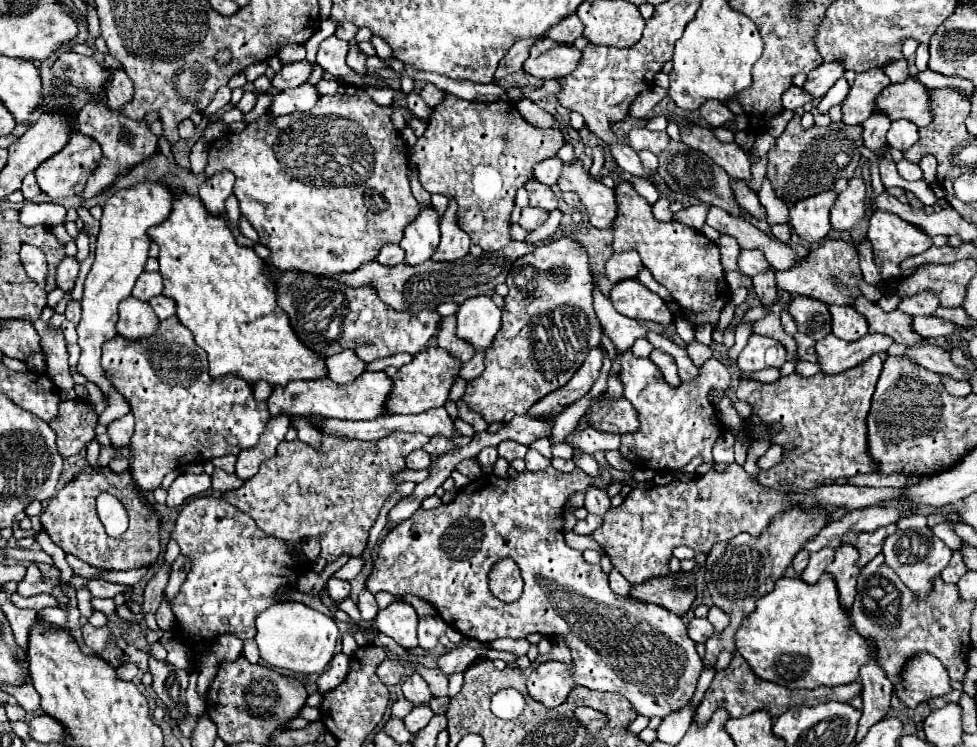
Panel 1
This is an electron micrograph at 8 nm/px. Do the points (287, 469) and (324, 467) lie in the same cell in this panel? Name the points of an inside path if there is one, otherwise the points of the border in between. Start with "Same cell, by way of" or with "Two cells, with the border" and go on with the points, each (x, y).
Same cell, by way of (307, 455)

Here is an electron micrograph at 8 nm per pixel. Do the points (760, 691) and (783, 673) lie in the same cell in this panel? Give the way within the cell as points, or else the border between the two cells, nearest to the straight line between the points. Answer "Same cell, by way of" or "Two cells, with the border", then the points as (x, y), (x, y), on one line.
Two cells, with the border (736, 651), (747, 661), (751, 670), (759, 678), (767, 682), (786, 686), (791, 690), (814, 690), (821, 686), (842, 686), (858, 681)

